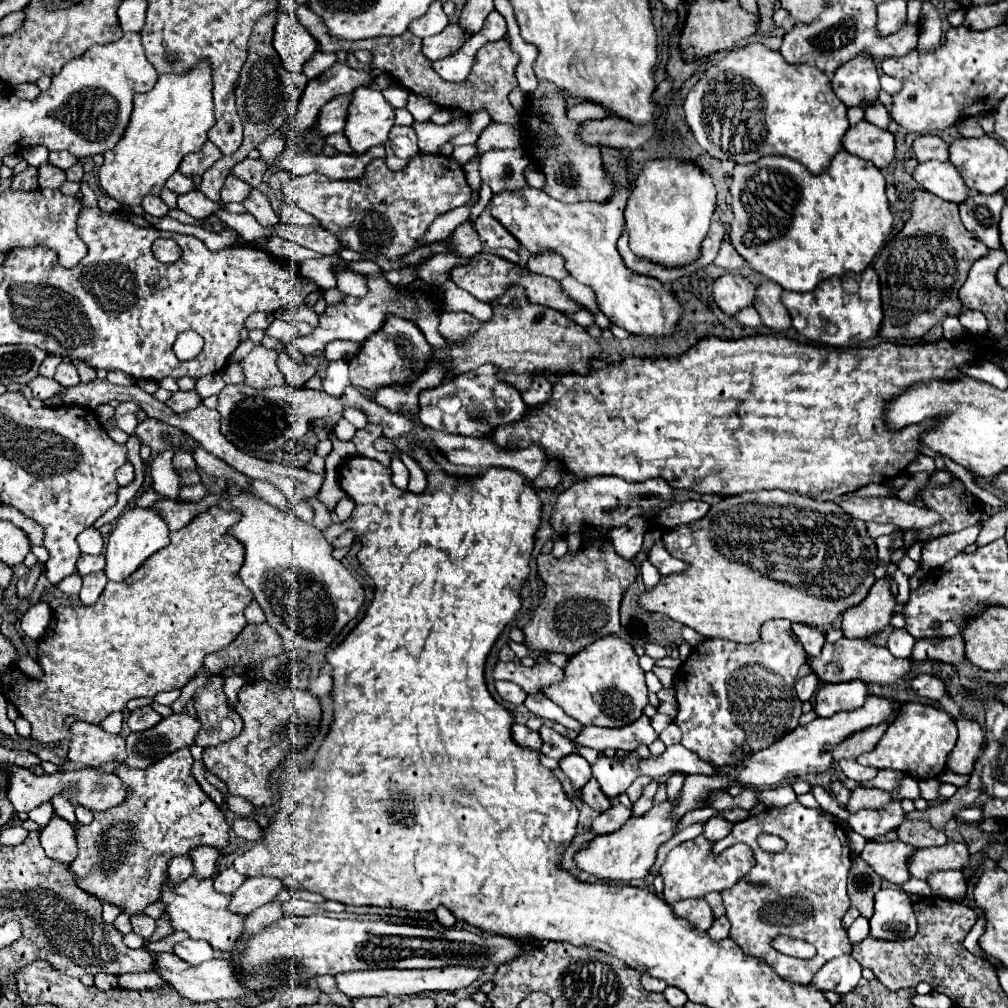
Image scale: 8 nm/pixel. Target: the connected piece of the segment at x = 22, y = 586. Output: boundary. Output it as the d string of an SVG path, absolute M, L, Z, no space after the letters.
M37 562L37 564L35 564L35 566L33 566L29 572L27 572L27 576L25 576L25 578L19 578L19 580L17 580L19 598L27 598L27 596L33 592L35 582L37 582L37 578L41 576L43 568L45 568L45 564L43 564L43 562Z

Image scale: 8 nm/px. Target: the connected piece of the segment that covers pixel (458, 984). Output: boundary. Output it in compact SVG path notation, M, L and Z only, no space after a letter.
M425 968L425 970L365 970L365 972L343 972L337 974L337 986L345 996L359 998L359 996L413 996L431 990L459 990L467 988L471 982L479 980L483 968Z

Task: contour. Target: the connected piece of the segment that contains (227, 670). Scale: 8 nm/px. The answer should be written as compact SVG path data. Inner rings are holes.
M247 624L233 644L205 656L205 668L223 678L241 676L259 666L267 656L281 652L285 652L282 641L269 624Z

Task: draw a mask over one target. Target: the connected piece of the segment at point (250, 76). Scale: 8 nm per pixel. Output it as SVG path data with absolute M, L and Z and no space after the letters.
M267 12L265 16L261 16L251 32L249 38L249 48L247 48L247 62L241 70L241 78L237 82L235 88L235 98L237 98L237 112L239 118L243 120L243 128L245 128L245 136L243 136L243 144L237 148L237 152L233 152L231 156L221 156L211 168L205 170L203 180L199 184L199 190L213 202L219 200L219 192L221 186L225 182L225 178L229 176L231 168L235 164L239 164L241 160L247 158L247 154L257 148L257 144L261 144L269 134L273 134L277 128L281 128L287 120L291 120L297 112L297 106L301 102L303 90L307 86L307 78L305 74L293 74L287 68L283 68L285 64L281 62L279 54L275 52L271 40L273 40L273 26L277 20L277 12Z

